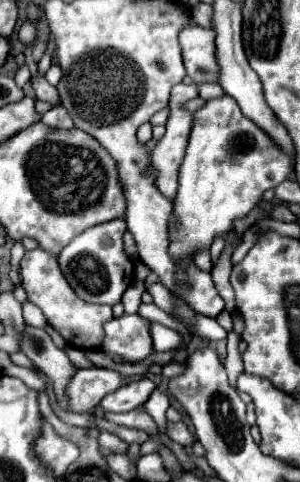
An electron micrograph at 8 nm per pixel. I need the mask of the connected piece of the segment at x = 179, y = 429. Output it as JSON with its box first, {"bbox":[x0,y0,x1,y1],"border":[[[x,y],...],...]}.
{"bbox":[167,422,195,446],"border":[[[177,422],[177,424],[167,424],[167,434],[173,442],[181,444],[181,446],[193,446],[195,444],[195,438],[193,434],[187,430],[187,426],[183,422]]]}

